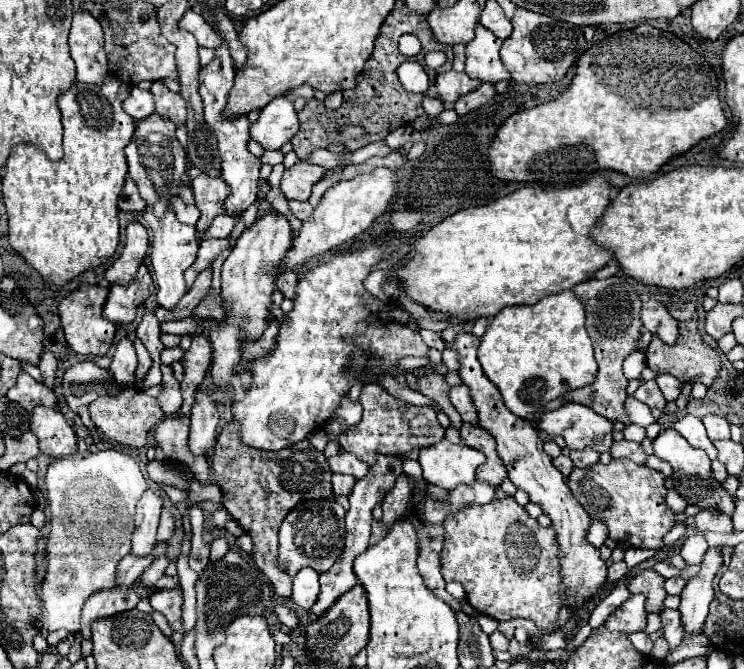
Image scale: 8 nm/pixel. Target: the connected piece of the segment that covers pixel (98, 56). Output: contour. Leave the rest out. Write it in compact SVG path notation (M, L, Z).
M76 10L70 30L70 56L76 62L76 80L100 84L108 74L102 28L86 10Z

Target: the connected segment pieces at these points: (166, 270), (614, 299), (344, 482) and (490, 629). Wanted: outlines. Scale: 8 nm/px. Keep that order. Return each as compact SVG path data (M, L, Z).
M144 210L144 220L148 222L148 228L152 232L152 247L150 250L150 260L154 270L154 276L156 276L156 282L158 282L158 294L156 294L156 300L162 308L166 310L174 310L176 304L180 302L180 298L186 294L188 286L186 286L186 280L184 280L184 272L192 266L192 262L196 260L196 254L198 254L198 240L196 240L196 228L194 226L188 226L188 224L182 224L176 220L176 214L172 210L168 210L168 214L158 220L152 210Z
M624 276L582 282L574 288L574 294L586 306L586 330L588 330L592 344L594 344L598 374L596 374L596 380L592 384L588 384L580 390L568 392L566 398L570 402L578 402L582 406L592 408L596 414L600 414L608 420L620 420L624 424L630 424L626 412L624 412L628 380L622 374L622 362L628 354L632 354L636 350L636 342L640 338L640 332L642 332L642 320L640 320L642 300Z
M332 474L332 486L334 486L334 494L348 494L348 490L352 490L352 482L356 482L354 476L350 474Z
M479 614L476 618L478 624L482 628L482 631L490 636L494 631L497 630L498 621L494 620L490 616L486 616L485 614Z

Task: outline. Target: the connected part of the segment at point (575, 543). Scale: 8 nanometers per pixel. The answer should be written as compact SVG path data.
M460 332L454 338L454 348L460 356L460 378L462 382L470 388L470 396L472 402L476 406L478 412L478 422L482 428L486 428L498 442L498 454L508 470L510 480L516 484L516 488L528 492L530 500L540 504L544 508L544 514L548 514L552 518L552 528L558 534L558 544L562 550L562 584L568 592L566 598L566 606L570 606L572 610L584 606L584 602L596 594L602 584L606 582L606 562L600 558L600 550L594 548L590 542L586 542L586 528L590 526L590 516L588 512L580 506L580 502L572 496L564 476L552 466L552 458L542 450L542 438L538 434L538 430L534 428L534 424L530 420L520 420L518 416L514 416L502 402L500 392L496 390L496 386L484 376L482 366L476 358L476 350L478 350L478 338L474 334L468 332Z

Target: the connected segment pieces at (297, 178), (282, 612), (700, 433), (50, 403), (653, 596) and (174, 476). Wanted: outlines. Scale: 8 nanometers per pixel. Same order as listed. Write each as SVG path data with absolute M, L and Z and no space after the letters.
M298 160L292 168L286 168L280 190L288 200L308 200L312 184L316 184L324 176L324 172L326 170L322 166Z
M276 606L274 612L278 614L280 624L284 624L284 626L288 626L288 628L296 628L296 626L298 626L298 618L296 618L296 614L294 614L292 610L288 610L286 606Z
M686 414L686 416L678 418L678 420L674 420L674 422L672 422L672 428L674 428L676 432L680 432L694 448L704 450L710 460L716 460L716 448L714 448L714 444L708 440L706 428L704 428L704 424L702 424L700 418L696 418L696 416L692 416L692 414Z
M20 372L18 382L8 390L6 398L12 400L12 402L18 402L26 410L32 410L34 406L46 406L46 408L54 408L56 406L54 392L48 386L36 382L26 372Z
M642 570L638 576L634 576L628 584L628 590L632 594L644 594L646 596L646 612L662 612L666 590L664 590L664 578L654 570Z
M152 460L147 464L147 473L149 478L155 483L161 485L171 485L184 491L189 491L190 480L184 478L178 470L164 467L163 461Z

